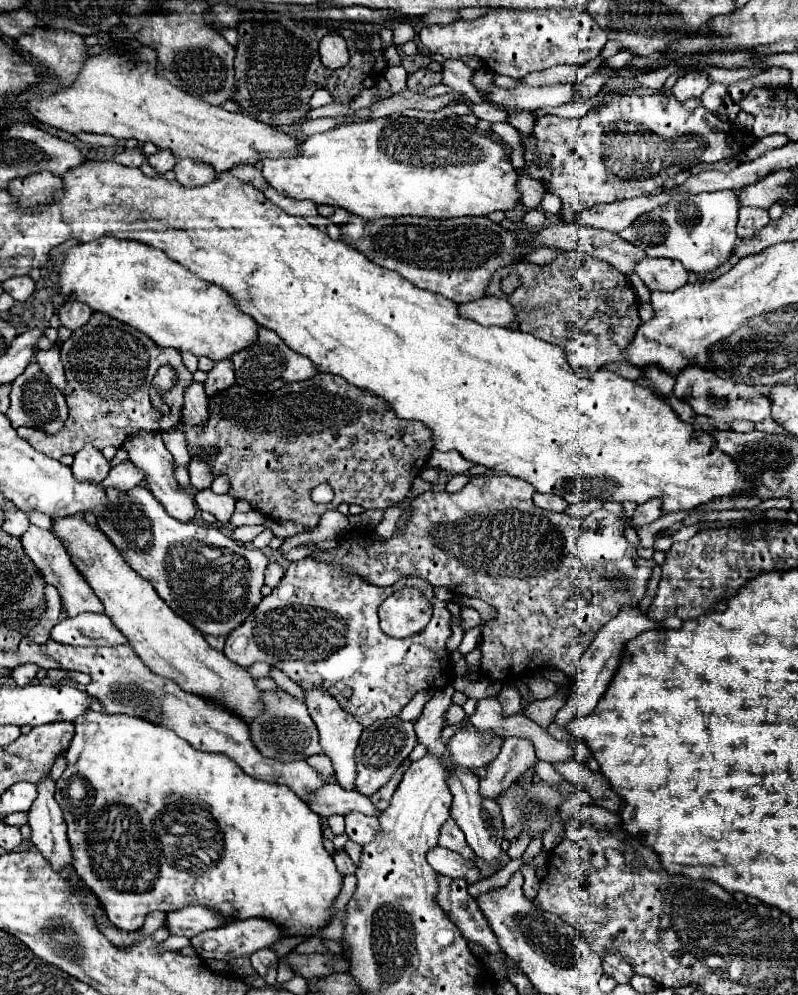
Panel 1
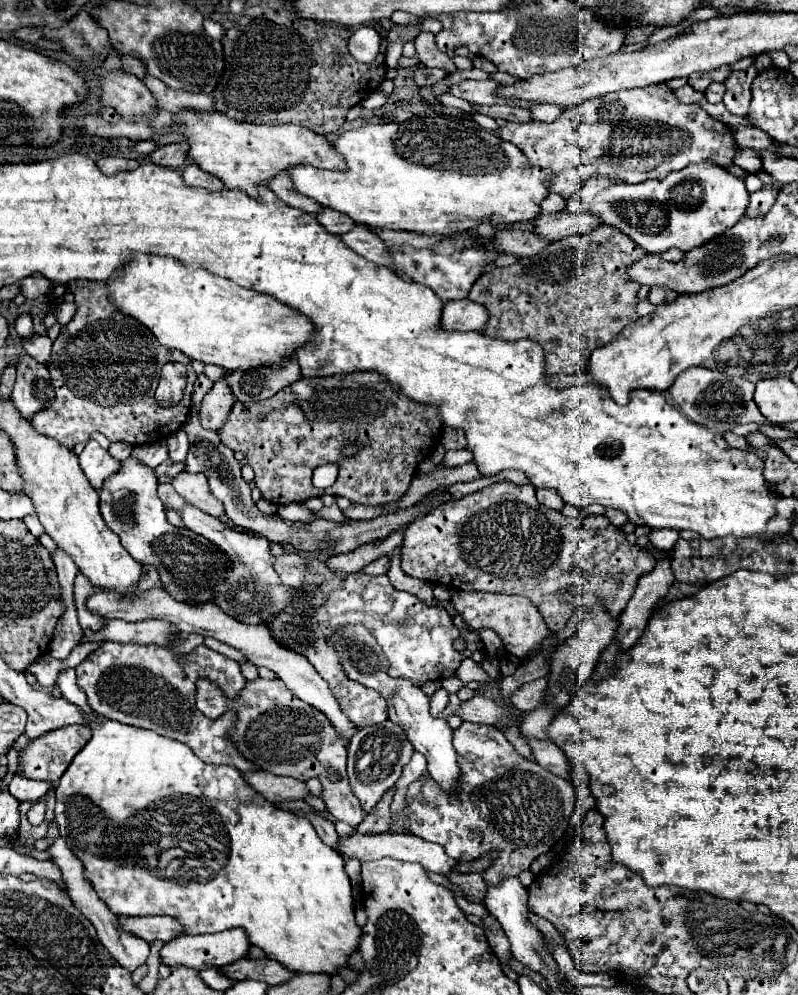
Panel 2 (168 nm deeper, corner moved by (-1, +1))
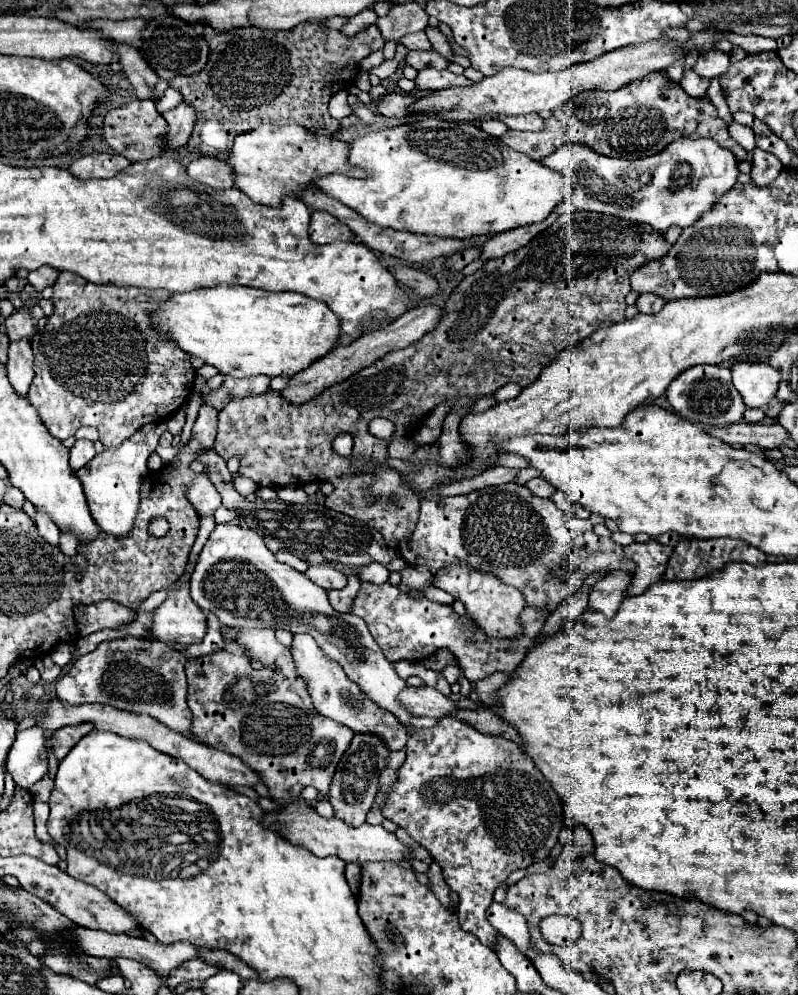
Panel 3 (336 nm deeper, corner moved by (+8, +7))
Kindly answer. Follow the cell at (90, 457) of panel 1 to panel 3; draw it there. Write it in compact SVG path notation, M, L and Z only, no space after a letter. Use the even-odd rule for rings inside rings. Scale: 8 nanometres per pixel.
M77 440L75 446L71 448L71 468L73 470L81 470L91 458L95 456L95 448L93 448L93 442L89 440Z

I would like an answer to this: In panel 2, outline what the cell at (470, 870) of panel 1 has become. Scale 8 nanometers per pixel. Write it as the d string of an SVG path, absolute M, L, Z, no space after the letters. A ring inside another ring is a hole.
M354 832L350 836L344 836L338 840L338 852L348 856L348 858L356 858L360 862L368 862L368 860L380 860L380 858L394 858L394 860L404 860L404 862L418 862L422 864L424 870L428 872L438 872L438 874L448 874L452 872L452 866L456 864L456 860L450 860L444 852L444 848L440 848L440 844L432 844L426 842L418 836L412 834L360 834Z

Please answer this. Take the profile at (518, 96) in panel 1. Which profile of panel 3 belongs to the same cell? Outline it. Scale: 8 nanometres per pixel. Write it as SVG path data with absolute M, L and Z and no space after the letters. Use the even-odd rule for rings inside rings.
M423 68L417 78L415 78L417 88L421 90L443 90L443 88L453 88L453 86L467 86L471 84L469 78L451 74L449 70L437 70L437 68Z

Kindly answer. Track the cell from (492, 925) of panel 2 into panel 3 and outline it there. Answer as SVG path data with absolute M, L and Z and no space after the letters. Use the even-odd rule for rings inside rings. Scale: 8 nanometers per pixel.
M453 716L441 718L439 726L411 734L405 750L407 760L399 768L389 800L381 808L383 816L401 826L415 842L431 852L435 862L443 868L445 882L459 894L457 916L461 928L475 934L485 946L495 948L499 934L487 922L485 914L493 902L493 892L511 872L549 856L565 822L563 800L551 790L551 782L515 742L501 736L481 734Z

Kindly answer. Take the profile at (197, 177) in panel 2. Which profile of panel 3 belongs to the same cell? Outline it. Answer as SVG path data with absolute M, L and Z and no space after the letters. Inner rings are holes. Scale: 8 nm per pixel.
M203 156L189 162L187 174L189 178L211 188L231 188L231 170L223 166L223 160L217 160L213 156Z

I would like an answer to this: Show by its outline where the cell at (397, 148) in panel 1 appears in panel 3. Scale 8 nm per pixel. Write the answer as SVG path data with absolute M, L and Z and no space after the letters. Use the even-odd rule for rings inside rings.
M425 118L365 132L351 142L349 164L365 170L367 176L357 180L327 174L315 178L315 186L383 228L443 238L471 238L541 222L569 194L559 172L509 148L471 122Z

